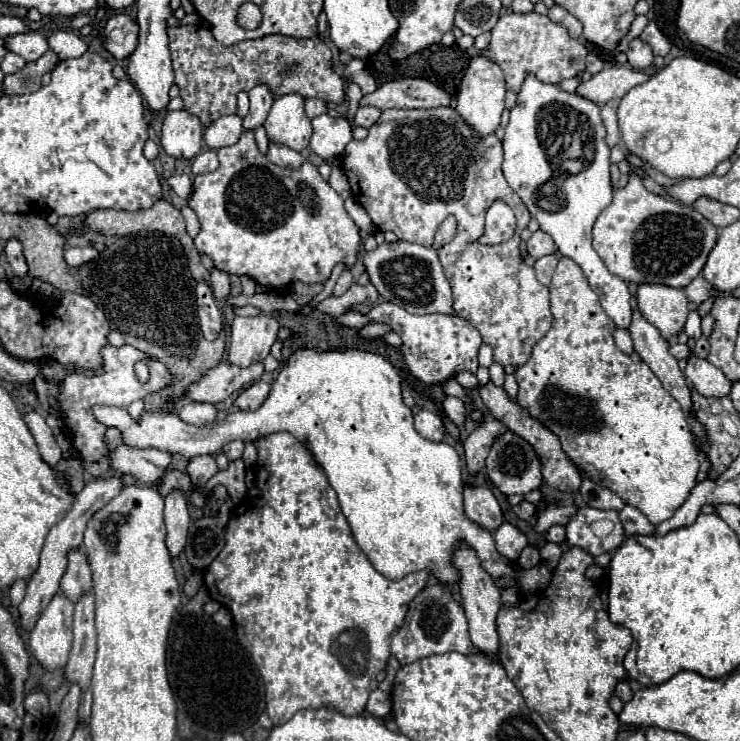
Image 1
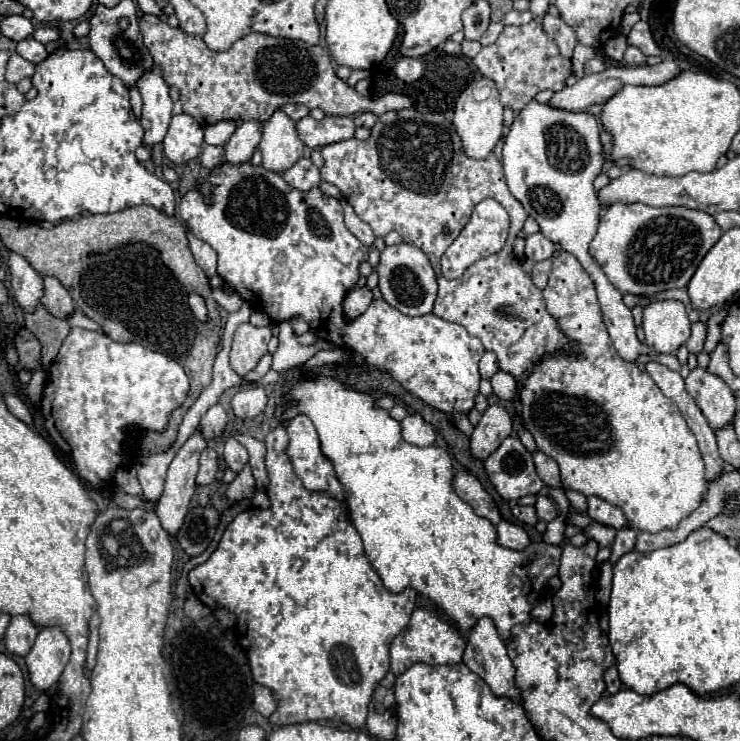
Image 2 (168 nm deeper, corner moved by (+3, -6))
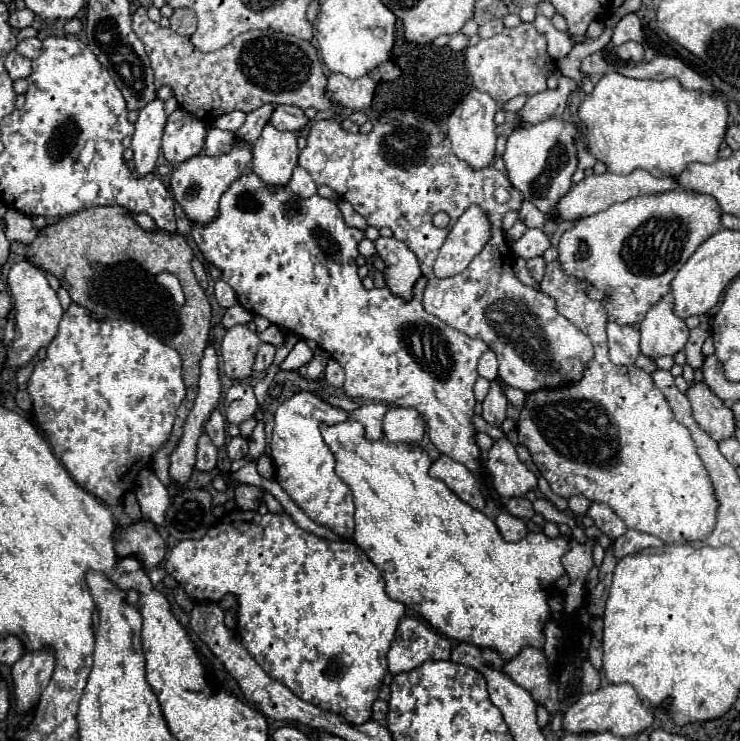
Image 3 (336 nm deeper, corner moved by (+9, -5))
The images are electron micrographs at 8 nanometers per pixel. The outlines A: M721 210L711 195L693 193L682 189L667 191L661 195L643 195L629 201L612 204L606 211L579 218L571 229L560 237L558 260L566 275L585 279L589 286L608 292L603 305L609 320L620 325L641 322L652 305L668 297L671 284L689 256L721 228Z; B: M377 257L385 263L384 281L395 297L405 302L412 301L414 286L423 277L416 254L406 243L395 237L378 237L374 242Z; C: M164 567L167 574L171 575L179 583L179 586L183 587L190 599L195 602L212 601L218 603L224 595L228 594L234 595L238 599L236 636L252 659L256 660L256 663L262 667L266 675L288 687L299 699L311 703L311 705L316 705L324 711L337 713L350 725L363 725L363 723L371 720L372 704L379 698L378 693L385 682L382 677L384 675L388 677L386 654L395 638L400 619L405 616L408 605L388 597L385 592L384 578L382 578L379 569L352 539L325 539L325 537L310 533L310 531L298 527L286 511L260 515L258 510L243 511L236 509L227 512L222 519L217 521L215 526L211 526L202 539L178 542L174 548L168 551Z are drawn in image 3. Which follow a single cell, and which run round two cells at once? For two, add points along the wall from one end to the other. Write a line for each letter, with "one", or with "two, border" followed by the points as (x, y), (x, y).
A: one
B: one
C: one

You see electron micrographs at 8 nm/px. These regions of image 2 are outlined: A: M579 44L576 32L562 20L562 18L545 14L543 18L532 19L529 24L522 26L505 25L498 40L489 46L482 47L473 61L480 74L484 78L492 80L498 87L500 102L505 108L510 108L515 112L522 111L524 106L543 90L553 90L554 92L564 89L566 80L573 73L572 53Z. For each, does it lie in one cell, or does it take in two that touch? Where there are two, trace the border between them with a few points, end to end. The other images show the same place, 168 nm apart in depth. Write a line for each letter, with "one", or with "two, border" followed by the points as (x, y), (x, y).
A: two, border (540, 20), (543, 30), (553, 39), (559, 53), (569, 59)

